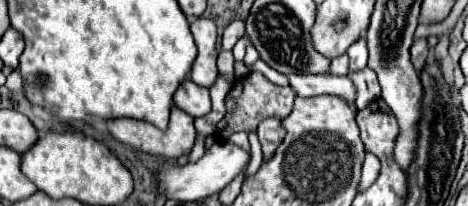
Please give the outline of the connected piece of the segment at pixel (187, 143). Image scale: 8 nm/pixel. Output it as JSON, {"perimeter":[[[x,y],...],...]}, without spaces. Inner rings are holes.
{"perimeter":[[[176,105],[172,107],[172,113],[170,113],[170,123],[168,123],[168,129],[156,129],[156,125],[148,125],[146,121],[136,121],[136,119],[128,119],[128,117],[118,117],[116,121],[106,121],[108,125],[108,131],[122,143],[128,143],[132,145],[134,149],[140,149],[144,153],[150,153],[150,155],[160,155],[164,159],[178,159],[182,153],[190,151],[192,145],[194,145],[194,139],[196,139],[196,129],[194,129],[194,123],[192,123],[192,117],[188,113],[184,113],[182,109],[178,109]]]}

